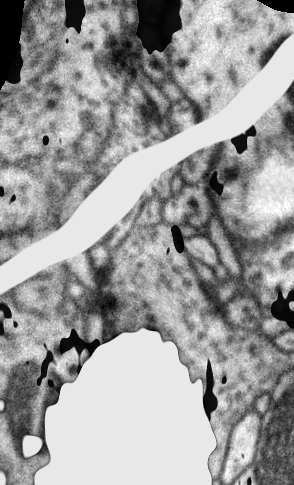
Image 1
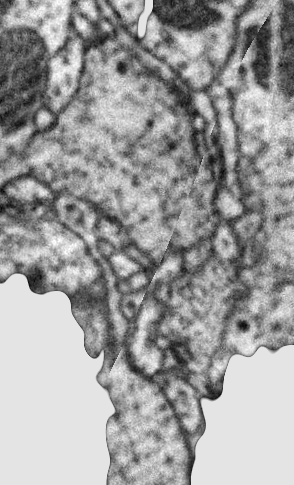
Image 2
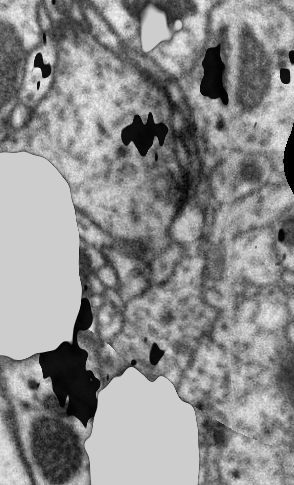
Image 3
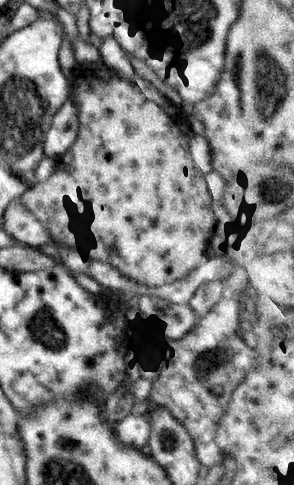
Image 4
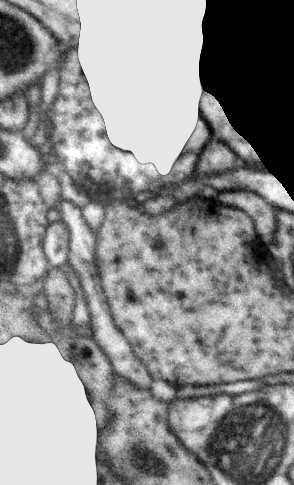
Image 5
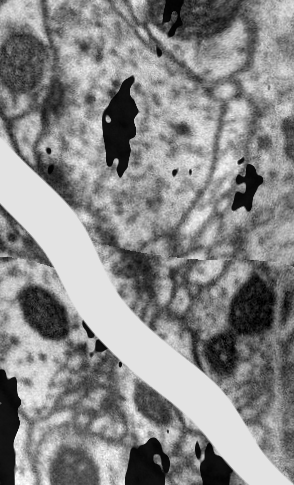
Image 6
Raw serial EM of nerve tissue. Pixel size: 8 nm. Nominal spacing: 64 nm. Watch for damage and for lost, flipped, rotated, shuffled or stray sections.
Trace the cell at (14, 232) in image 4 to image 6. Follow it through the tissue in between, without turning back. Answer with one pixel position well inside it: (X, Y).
(26, 131)

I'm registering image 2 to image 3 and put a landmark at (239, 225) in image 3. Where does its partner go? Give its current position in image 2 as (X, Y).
(283, 209)

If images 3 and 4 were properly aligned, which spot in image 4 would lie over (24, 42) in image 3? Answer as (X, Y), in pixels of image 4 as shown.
(49, 95)

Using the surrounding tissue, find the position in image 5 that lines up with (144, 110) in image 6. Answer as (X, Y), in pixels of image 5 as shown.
(199, 323)

